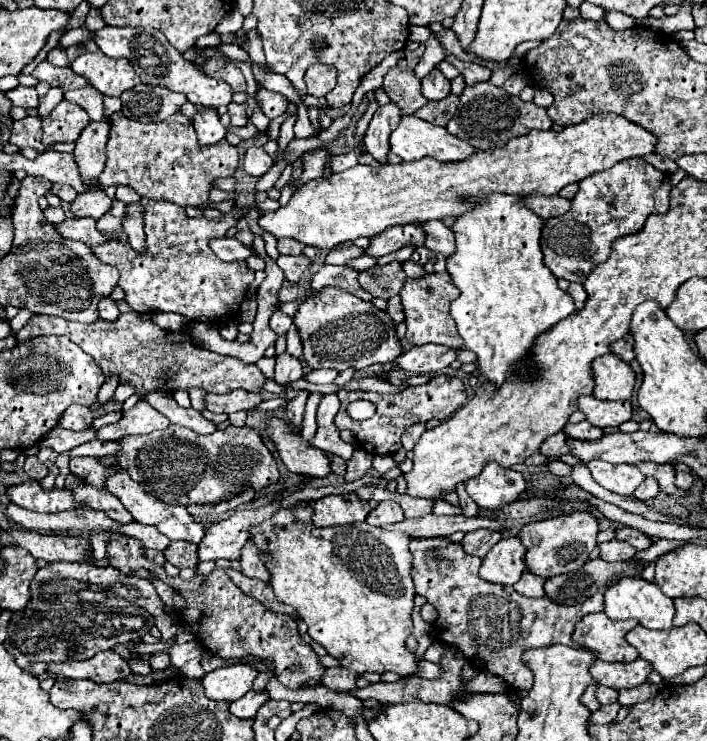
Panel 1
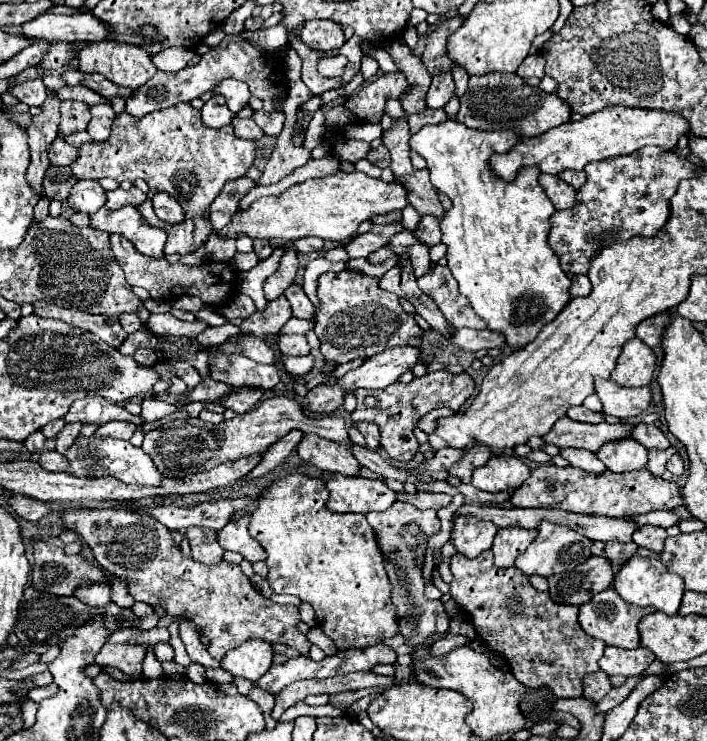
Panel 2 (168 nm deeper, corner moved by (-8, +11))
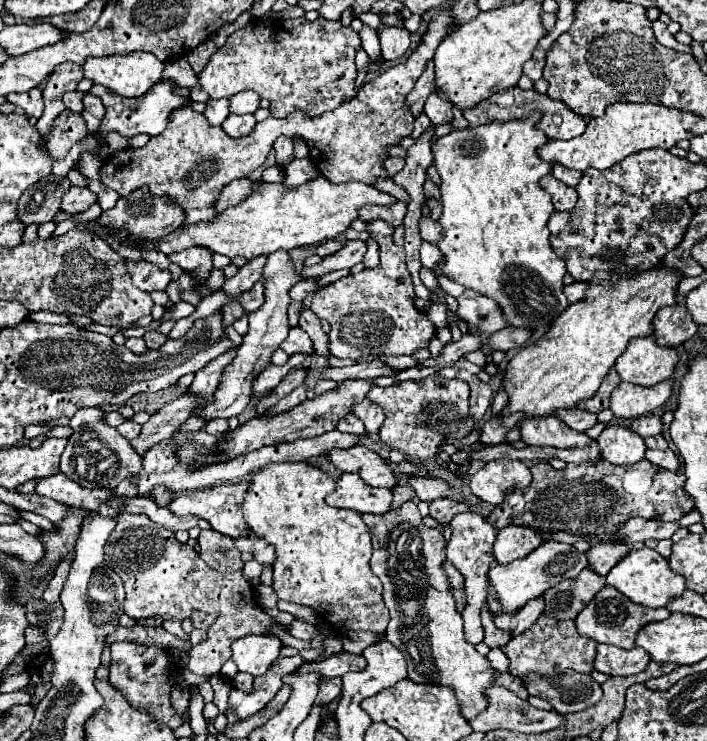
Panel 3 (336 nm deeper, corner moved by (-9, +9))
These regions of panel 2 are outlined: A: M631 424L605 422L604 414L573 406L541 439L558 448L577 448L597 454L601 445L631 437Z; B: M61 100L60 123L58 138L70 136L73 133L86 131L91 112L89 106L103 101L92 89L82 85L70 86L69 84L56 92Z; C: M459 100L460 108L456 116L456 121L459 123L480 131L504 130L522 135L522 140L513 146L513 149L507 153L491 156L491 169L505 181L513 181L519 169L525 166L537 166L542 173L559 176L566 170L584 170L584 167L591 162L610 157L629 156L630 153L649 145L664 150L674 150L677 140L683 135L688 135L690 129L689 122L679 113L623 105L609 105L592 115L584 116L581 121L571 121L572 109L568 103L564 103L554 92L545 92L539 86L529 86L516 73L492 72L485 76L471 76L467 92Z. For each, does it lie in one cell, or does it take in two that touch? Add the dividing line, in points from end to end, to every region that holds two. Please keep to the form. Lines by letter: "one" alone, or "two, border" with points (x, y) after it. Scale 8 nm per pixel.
A: two, border (566, 416), (580, 422), (604, 422)
B: two, border (61, 101), (68, 99), (78, 100), (88, 106)
C: two, border (569, 119), (567, 122), (550, 128), (537, 136), (522, 138)

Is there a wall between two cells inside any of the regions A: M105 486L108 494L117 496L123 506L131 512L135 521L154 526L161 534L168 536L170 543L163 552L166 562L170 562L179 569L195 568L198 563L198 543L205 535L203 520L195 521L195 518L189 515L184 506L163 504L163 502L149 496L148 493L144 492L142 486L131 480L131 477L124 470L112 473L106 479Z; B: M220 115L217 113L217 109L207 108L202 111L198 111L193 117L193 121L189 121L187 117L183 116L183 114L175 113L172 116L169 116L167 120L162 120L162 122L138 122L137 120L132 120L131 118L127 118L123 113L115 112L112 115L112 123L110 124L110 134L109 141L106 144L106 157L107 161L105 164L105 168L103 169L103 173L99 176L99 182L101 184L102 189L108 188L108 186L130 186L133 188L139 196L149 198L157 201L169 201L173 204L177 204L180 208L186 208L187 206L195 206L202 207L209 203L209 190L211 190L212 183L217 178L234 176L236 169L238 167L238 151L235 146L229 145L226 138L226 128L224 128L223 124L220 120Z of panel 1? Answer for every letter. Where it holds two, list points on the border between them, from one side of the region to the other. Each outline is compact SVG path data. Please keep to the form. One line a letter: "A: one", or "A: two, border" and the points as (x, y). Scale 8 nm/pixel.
A: two, border (170, 541), (185, 540), (197, 544)
B: two, border (192, 121), (191, 125), (197, 140), (203, 145), (211, 145), (224, 139)

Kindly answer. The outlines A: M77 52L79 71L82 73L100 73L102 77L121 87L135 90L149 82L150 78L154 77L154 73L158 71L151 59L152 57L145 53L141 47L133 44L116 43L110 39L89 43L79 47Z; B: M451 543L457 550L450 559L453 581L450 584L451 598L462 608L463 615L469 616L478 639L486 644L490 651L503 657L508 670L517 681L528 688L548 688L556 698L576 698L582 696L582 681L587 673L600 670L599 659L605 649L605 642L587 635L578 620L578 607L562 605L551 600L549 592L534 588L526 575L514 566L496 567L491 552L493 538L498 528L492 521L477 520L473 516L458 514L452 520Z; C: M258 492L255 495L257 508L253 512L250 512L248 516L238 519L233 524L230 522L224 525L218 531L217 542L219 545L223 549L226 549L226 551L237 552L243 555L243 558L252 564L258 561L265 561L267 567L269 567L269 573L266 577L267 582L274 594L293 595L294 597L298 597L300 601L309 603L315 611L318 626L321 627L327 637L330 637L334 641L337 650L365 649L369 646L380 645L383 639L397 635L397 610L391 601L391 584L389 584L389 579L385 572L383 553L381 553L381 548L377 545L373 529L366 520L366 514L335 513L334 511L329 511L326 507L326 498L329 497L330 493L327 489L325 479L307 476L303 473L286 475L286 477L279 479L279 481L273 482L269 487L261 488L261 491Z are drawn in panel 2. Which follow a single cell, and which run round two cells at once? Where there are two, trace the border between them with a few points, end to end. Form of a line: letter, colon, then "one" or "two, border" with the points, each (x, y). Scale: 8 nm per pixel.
A: one
B: two, border (490, 550), (484, 550), (472, 558), (460, 553), (457, 554)
C: two, border (249, 515), (248, 532), (266, 553), (266, 560)

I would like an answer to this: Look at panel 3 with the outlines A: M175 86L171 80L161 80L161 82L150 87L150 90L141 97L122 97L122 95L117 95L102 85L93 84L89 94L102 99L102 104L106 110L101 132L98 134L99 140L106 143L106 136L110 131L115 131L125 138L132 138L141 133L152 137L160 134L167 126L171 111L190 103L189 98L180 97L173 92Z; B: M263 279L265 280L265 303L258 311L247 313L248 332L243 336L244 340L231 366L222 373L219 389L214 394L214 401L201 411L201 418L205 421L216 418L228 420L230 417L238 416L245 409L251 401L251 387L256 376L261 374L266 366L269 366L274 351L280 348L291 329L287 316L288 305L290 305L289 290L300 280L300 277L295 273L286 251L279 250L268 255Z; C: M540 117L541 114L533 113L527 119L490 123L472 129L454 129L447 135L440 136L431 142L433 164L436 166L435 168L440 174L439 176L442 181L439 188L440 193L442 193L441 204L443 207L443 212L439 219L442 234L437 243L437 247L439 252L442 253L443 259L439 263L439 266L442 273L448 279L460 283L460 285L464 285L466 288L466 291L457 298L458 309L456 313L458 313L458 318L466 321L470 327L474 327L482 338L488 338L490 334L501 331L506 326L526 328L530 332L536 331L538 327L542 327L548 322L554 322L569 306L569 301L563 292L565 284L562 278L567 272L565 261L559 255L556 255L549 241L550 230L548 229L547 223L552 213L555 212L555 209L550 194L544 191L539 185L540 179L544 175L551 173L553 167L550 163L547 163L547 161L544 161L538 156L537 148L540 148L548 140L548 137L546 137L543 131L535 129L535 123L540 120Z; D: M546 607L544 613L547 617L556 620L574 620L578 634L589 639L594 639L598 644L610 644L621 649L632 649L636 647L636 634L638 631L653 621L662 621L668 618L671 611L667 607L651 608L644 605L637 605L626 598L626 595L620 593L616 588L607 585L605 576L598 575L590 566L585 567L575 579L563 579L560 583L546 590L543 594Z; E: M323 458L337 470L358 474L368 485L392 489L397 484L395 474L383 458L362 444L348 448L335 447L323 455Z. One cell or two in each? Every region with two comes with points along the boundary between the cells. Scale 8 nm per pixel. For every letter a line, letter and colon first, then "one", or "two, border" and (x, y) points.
A: one
B: one
C: two, border (466, 288), (491, 298), (498, 305), (508, 325)
D: two, border (606, 583), (579, 611), (575, 619)
E: one

